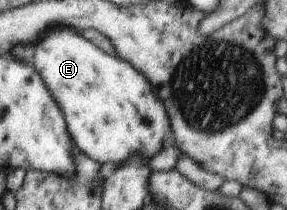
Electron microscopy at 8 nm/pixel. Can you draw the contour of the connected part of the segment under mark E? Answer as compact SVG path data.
M53 27L33 44L35 51L32 66L41 76L45 87L48 87L57 107L61 108L72 141L85 155L100 164L115 165L134 153L142 153L151 159L171 139L170 121L162 101L156 96L149 80L140 71L131 67L130 63L118 55L107 55L71 27Z

